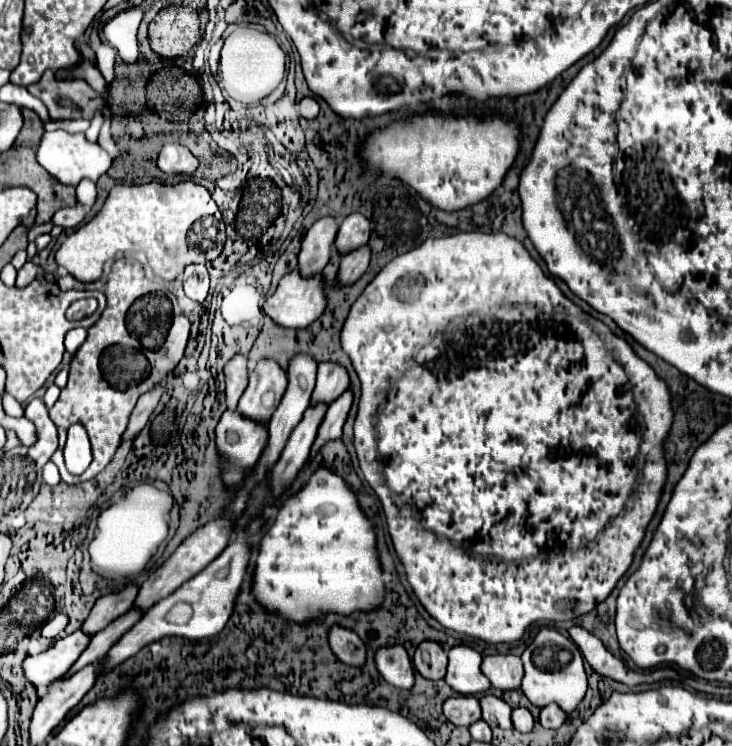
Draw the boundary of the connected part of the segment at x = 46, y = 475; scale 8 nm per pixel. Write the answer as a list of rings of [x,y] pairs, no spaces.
[[[48,461],[48,463],[44,465],[44,469],[42,469],[42,479],[44,479],[44,483],[48,483],[48,485],[56,485],[56,483],[60,483],[58,467],[56,467],[52,461]]]

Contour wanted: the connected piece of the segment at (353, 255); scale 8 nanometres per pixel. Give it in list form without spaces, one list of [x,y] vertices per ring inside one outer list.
[[[362,245],[362,247],[346,253],[340,263],[338,281],[344,285],[354,283],[358,277],[364,275],[364,271],[368,269],[368,263],[370,263],[370,247],[368,245]]]

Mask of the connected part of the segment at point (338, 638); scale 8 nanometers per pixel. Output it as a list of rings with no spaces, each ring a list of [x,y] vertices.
[[[332,627],[330,629],[330,647],[334,651],[334,655],[346,663],[346,665],[354,665],[354,667],[362,667],[366,663],[366,645],[362,643],[362,639],[342,627]]]

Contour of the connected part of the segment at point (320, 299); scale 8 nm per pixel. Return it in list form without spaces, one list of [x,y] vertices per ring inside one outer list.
[[[292,269],[290,273],[286,273],[280,279],[274,295],[266,297],[266,301],[264,301],[264,313],[272,321],[276,321],[278,325],[292,327],[292,329],[306,327],[312,321],[316,321],[326,311],[326,307],[328,307],[328,299],[326,299],[324,287],[326,287],[326,281],[320,275],[316,275],[316,277],[302,277],[298,273],[298,269]]]

